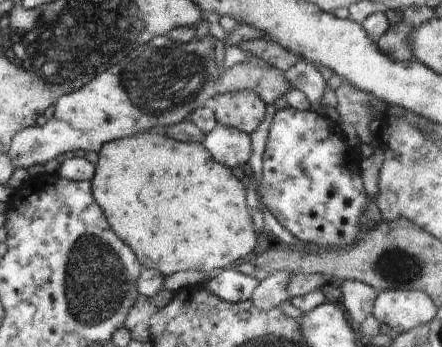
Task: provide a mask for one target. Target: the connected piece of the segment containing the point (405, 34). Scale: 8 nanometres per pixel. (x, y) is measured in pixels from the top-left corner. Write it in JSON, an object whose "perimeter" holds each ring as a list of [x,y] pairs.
{"perimeter":[[[397,22],[391,25],[375,42],[376,48],[379,48],[386,56],[389,56],[392,61],[410,62],[413,59],[409,44],[411,28],[411,24],[404,22]]]}

